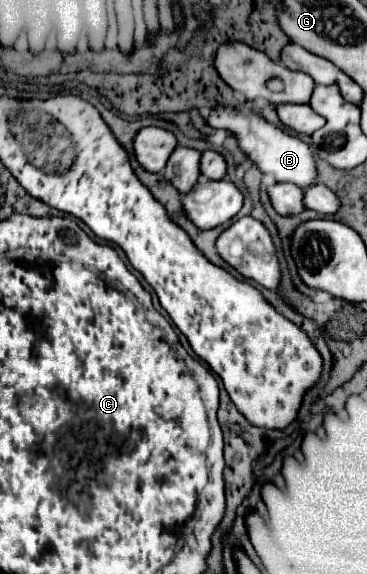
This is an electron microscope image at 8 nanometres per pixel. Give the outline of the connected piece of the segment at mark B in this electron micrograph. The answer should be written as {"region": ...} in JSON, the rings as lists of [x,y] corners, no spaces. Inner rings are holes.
{"region":[[[217,106],[207,116],[207,122],[213,128],[231,130],[237,136],[237,140],[239,140],[239,148],[249,156],[249,160],[263,174],[273,176],[277,182],[291,182],[291,184],[297,184],[303,190],[309,188],[309,184],[317,184],[319,182],[313,148],[307,142],[303,142],[301,138],[291,136],[291,134],[283,132],[281,128],[269,124],[265,118],[255,116],[255,114],[243,114],[243,112],[233,110],[233,108]]]}

